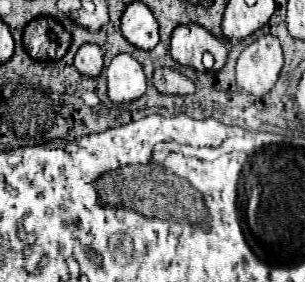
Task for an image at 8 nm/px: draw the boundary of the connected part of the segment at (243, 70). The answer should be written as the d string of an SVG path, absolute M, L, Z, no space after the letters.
M267 34L249 44L237 58L237 84L253 96L265 96L275 86L283 68L281 44Z

